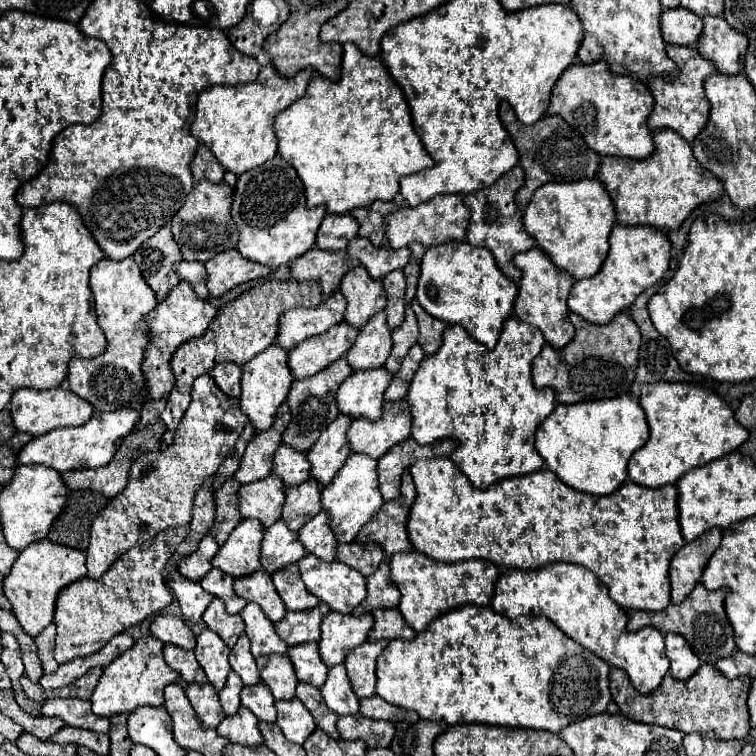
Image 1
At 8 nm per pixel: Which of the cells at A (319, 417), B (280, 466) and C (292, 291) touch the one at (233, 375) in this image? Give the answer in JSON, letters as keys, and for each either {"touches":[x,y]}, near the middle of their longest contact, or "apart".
{"A":"apart","B":"apart","C":{"touches":[224,362]}}

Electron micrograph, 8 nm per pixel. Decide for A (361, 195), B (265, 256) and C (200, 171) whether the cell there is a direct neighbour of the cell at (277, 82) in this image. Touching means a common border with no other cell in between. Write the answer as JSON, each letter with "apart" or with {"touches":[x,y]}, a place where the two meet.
{"A":{"touches":[285,108]},"B":{"touches":[257,166]},"C":{"touches":[213,154]}}

